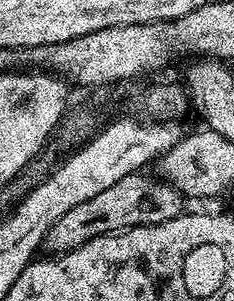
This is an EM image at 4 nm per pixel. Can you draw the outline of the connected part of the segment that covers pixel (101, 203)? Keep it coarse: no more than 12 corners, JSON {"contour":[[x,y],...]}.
{"contour":[[130,173],[61,215],[48,254],[179,216],[168,181]]}

